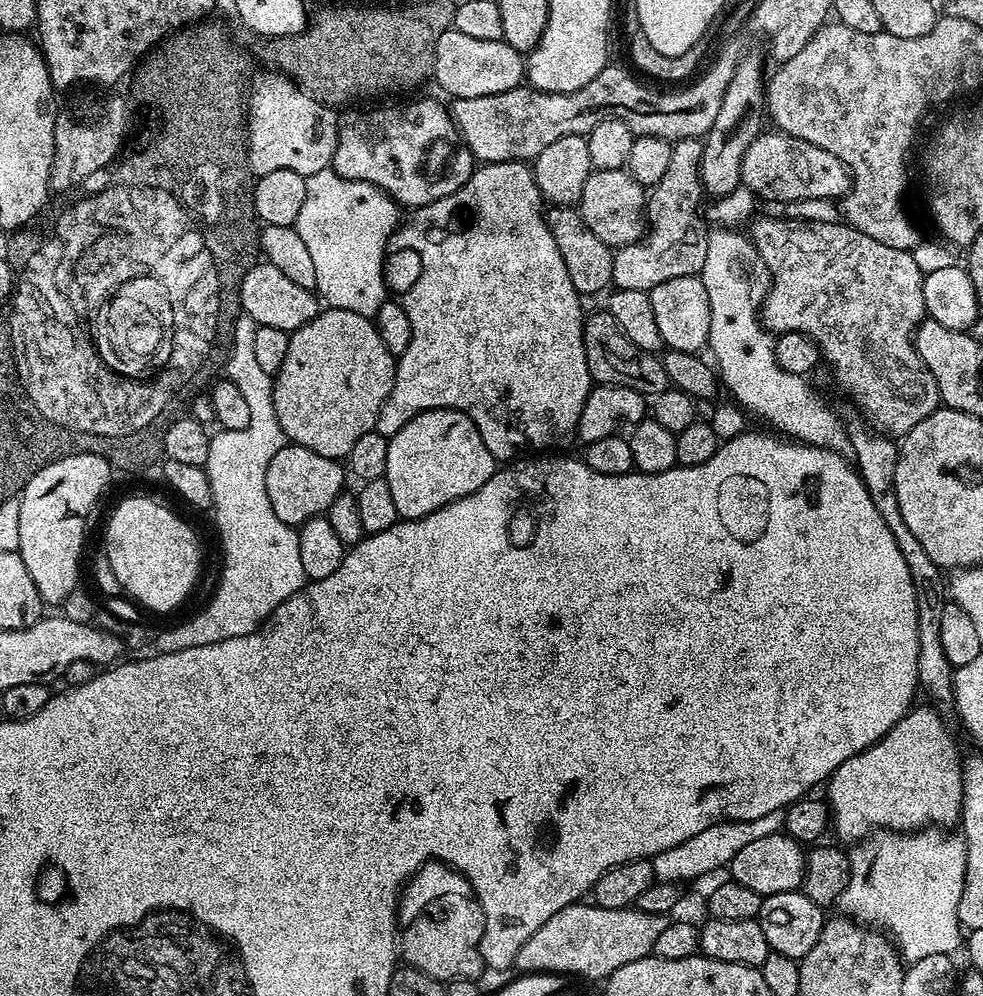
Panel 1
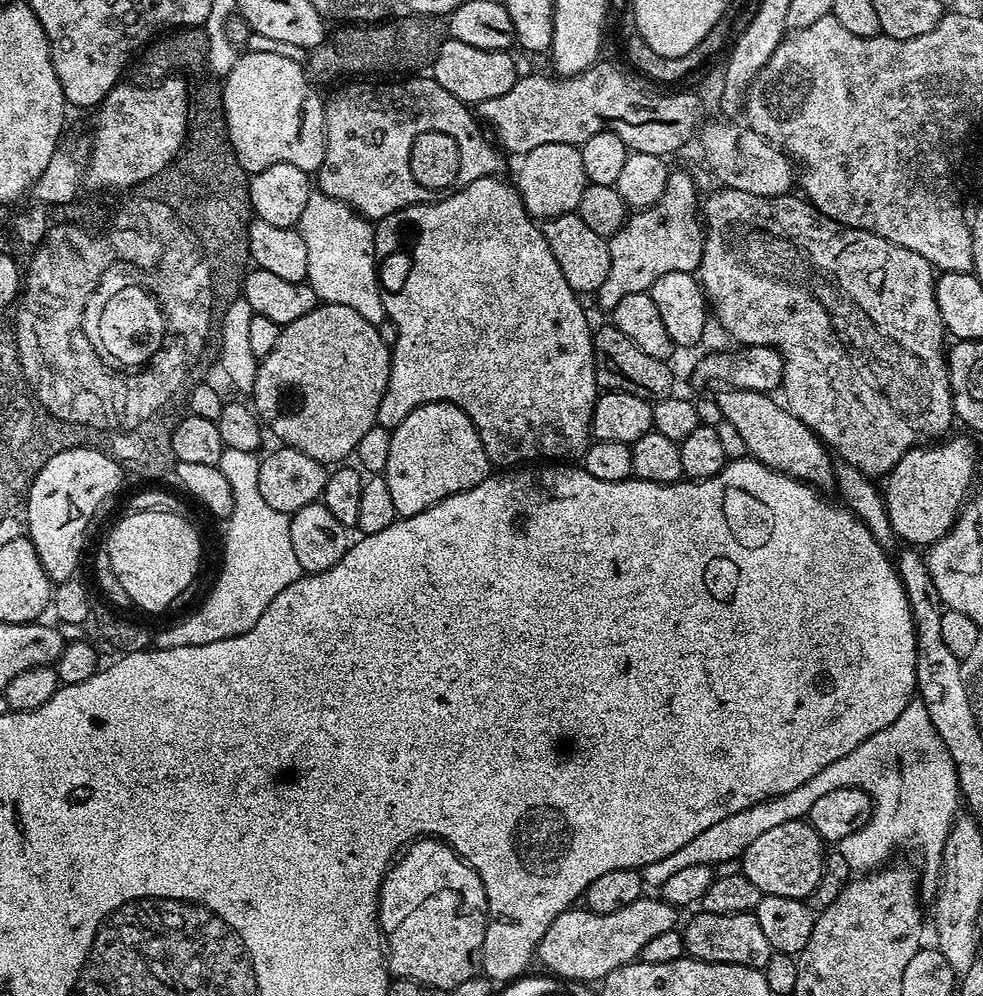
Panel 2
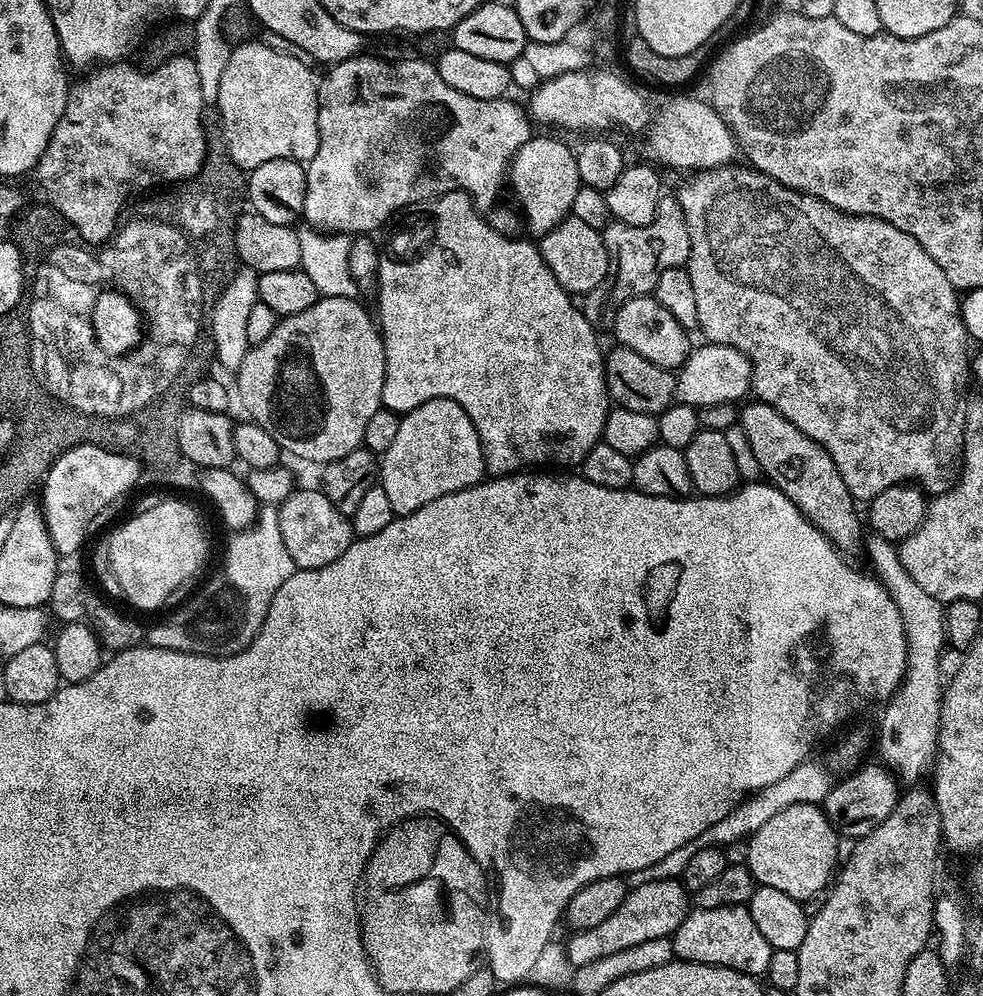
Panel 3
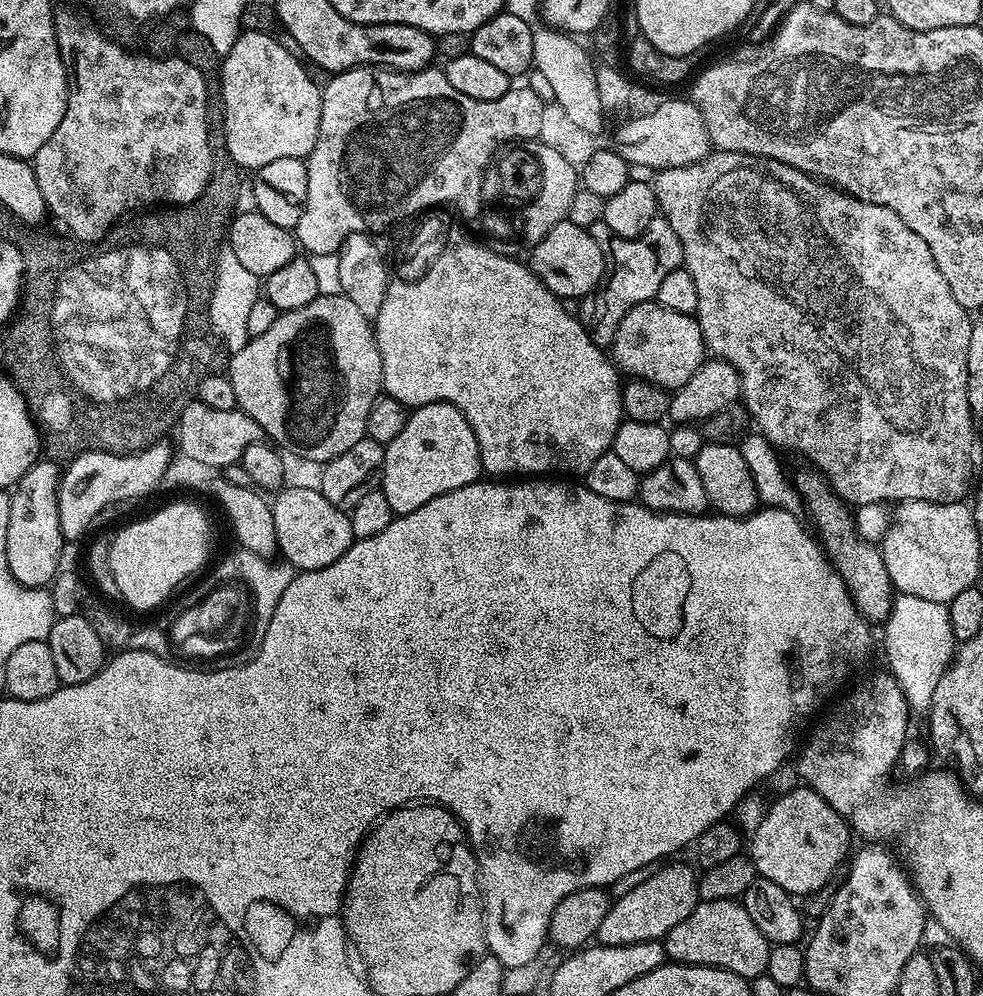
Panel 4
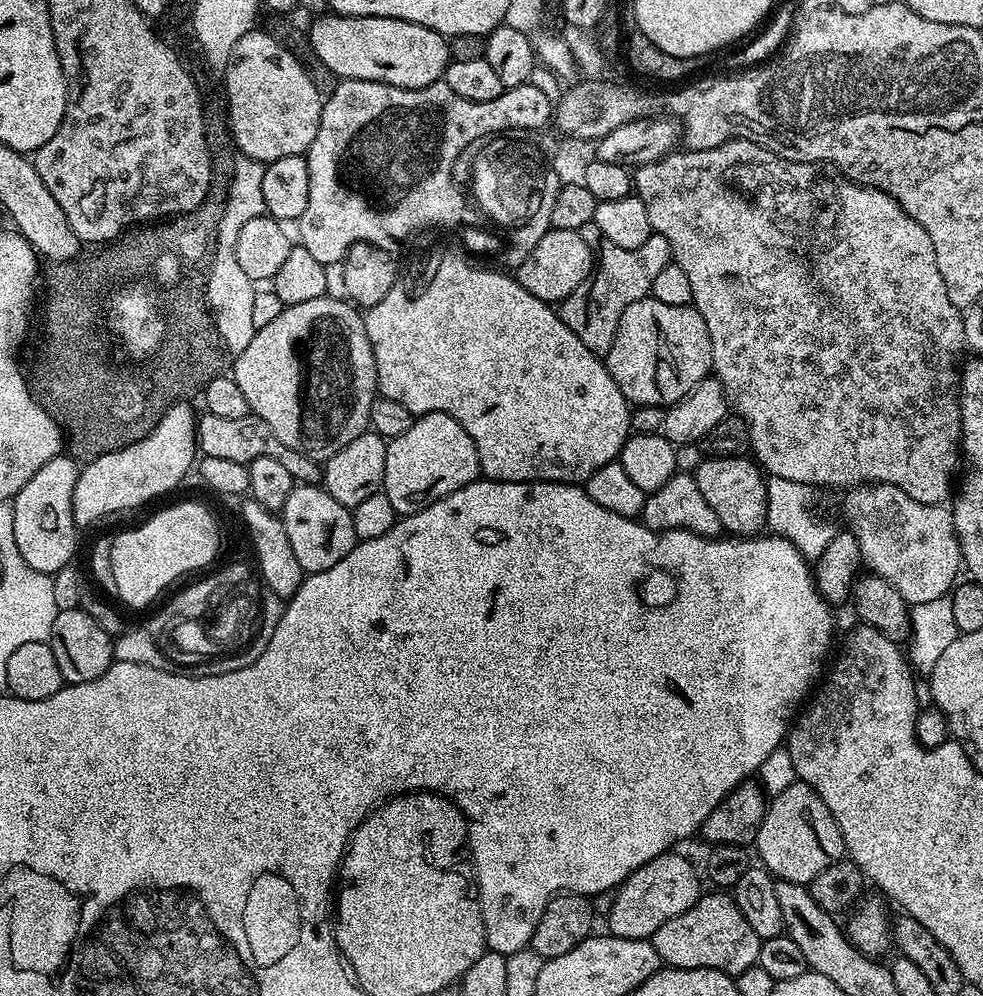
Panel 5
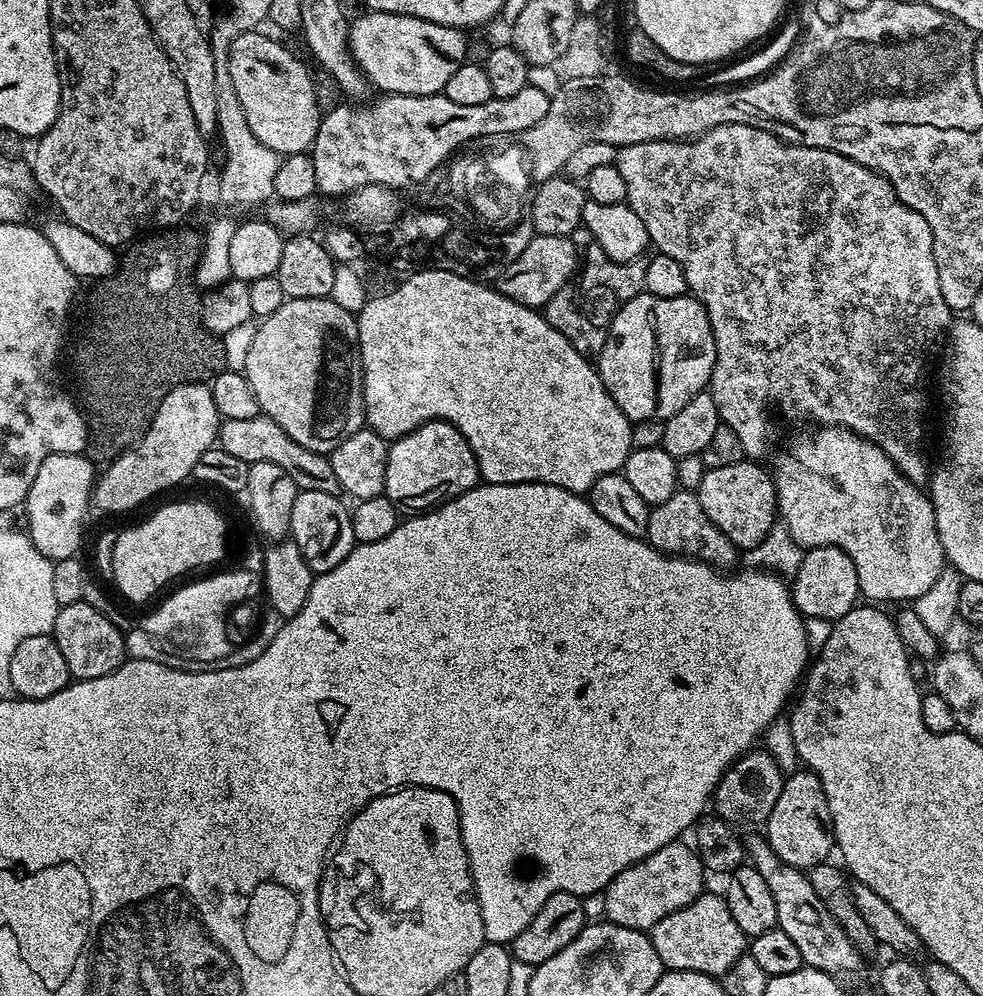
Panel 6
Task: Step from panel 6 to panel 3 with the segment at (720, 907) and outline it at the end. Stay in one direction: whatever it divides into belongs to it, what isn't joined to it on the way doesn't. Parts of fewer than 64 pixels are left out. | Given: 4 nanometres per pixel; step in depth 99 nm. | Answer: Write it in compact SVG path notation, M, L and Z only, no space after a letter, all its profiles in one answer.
M722 906L714 910L693 907L670 939L677 960L722 966L757 978L767 973L774 951L744 906Z

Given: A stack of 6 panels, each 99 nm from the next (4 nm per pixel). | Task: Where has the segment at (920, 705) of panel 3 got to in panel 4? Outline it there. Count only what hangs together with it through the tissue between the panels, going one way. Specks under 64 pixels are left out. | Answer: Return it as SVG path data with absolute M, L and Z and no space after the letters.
M899 593L893 599L892 610L883 628L887 671L898 682L909 709L913 713L927 713L938 681L951 664L958 647L954 630L950 630L948 605L930 602L927 598L914 598L914 594Z

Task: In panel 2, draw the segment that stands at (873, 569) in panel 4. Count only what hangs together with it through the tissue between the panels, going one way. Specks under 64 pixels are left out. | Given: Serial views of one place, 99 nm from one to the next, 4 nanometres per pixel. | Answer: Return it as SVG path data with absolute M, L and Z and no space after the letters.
M726 387L717 392L720 393L715 393L714 399L723 419L736 427L742 437L744 451L751 459L817 489L828 490L832 484L833 457L824 441L810 430L810 426L806 426L806 422L797 418L775 395Z

